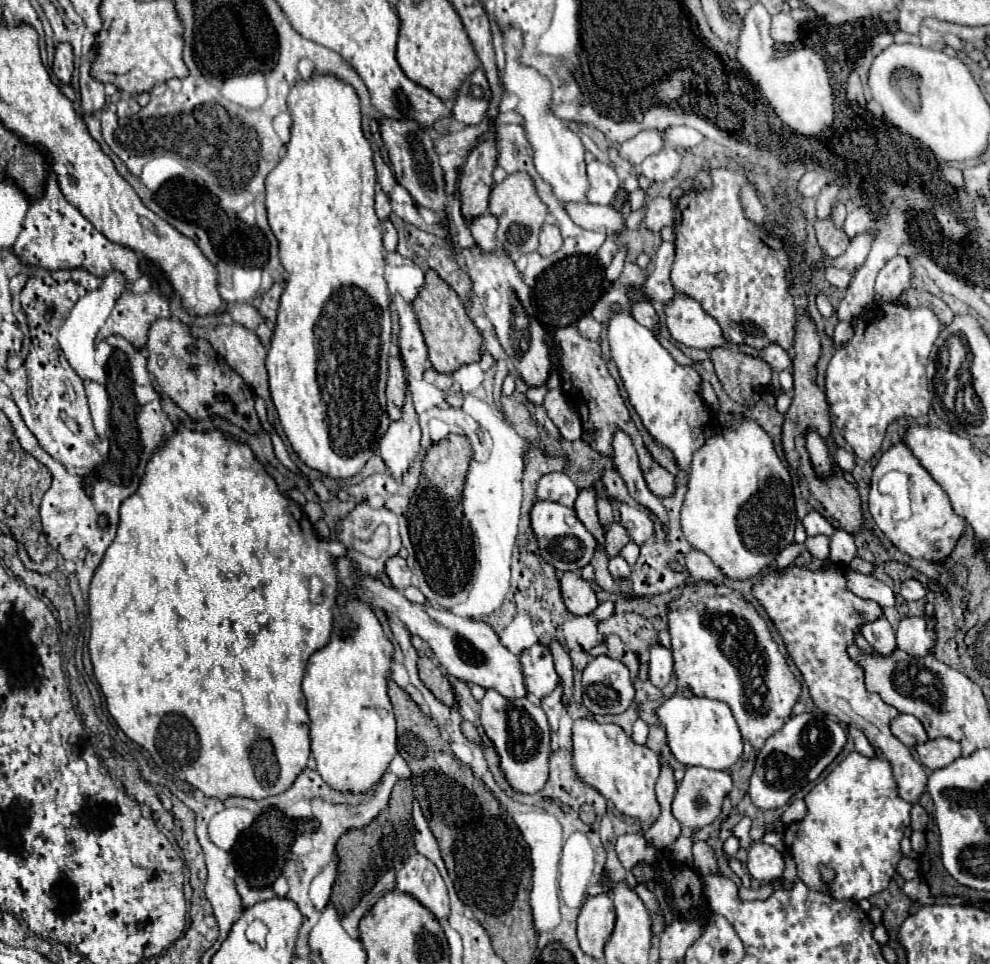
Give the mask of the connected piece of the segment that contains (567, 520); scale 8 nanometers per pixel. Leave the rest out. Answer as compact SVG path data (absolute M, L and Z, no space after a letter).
M536 500L532 508L532 530L538 538L540 554L548 564L552 564L560 572L578 572L594 558L598 542L578 520L574 508L566 508L564 504L558 504L558 502Z

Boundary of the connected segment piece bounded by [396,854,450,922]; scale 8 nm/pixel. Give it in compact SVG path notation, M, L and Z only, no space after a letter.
M422 854L410 856L396 872L396 888L402 894L410 894L424 908L428 908L440 922L450 916L448 892L436 866Z

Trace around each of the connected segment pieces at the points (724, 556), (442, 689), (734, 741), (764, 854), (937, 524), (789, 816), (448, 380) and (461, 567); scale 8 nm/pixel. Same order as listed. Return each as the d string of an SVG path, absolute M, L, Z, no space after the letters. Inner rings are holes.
M752 420L706 440L694 454L680 522L692 548L710 556L730 580L748 580L792 544L796 510L792 480L770 436Z
M420 656L418 658L418 674L420 680L426 684L426 688L446 706L454 706L454 692L450 686L450 680L444 678L440 666L428 658L428 656Z
M674 694L658 706L656 716L666 730L666 742L672 754L684 766L728 770L742 756L742 736L726 702L700 696L686 698L682 694Z
M756 842L750 850L748 850L748 872L752 878L760 880L760 882L774 882L782 876L784 870L784 860L782 854L768 844Z
M904 442L894 444L888 452L884 452L874 466L872 478L870 478L870 498L868 498L868 510L878 524L878 528L884 532L884 536L904 554L910 558L920 558L926 562L942 564L956 548L956 542L962 538L966 524L962 516L956 516L952 510L952 504L948 500L948 494L938 486L938 482L920 466L920 462L914 458L914 454L906 448Z
M794 800L782 814L782 822L784 824L790 824L790 822L796 822L796 820L802 820L806 814L806 804L804 800Z
M436 370L426 372L426 374L424 374L424 378L426 378L426 380L430 380L434 386L438 386L438 388L440 388L440 390L444 390L444 392L448 392L448 390L450 390L450 386L452 386L452 376L448 376L448 374L440 374L440 372L436 372Z
M448 434L446 440L434 444L424 458L418 492L410 500L408 526L416 558L424 570L426 582L442 596L458 594L472 576L472 534L462 514L462 488L472 460L472 446L466 436ZM454 520L454 522L450 522Z

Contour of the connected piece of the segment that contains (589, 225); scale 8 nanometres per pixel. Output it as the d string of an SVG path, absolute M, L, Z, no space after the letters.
M562 202L566 214L574 220L574 224L586 230L598 230L604 234L614 234L624 228L622 214L612 206L594 206L588 202L582 204L566 204Z

